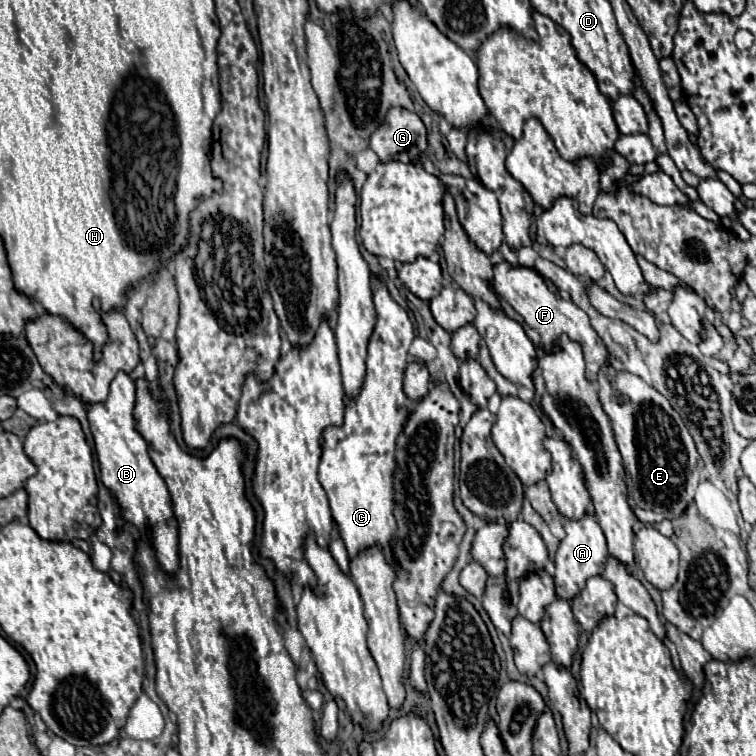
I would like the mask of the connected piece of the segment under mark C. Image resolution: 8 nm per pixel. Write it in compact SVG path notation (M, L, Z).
M372 276L372 300L376 308L376 326L368 340L366 378L360 392L354 398L344 400L344 424L322 430L318 478L328 494L330 510L348 548L348 556L354 558L360 550L380 544L388 562L396 566L392 556L392 538L396 532L396 520L392 514L392 482L396 468L394 448L396 438L408 418L402 378L408 346L414 338L414 326L408 318L408 312L390 298L384 282L378 276Z

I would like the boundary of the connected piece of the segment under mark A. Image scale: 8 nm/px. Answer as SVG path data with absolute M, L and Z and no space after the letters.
M586 514L582 520L566 520L566 538L560 542L558 552L554 556L556 572L554 572L554 584L556 584L556 596L564 600L572 600L582 592L584 582L590 576L602 574L606 560L608 560L608 548L606 538L602 534L602 528L594 514Z

